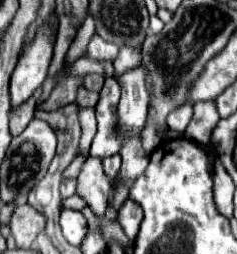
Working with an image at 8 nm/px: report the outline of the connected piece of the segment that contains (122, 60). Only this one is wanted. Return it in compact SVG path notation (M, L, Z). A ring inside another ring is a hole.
M139 45L137 47L121 47L119 59L113 63L113 67L115 67L113 77L123 75L123 69L133 69L139 65L141 65L141 47Z

